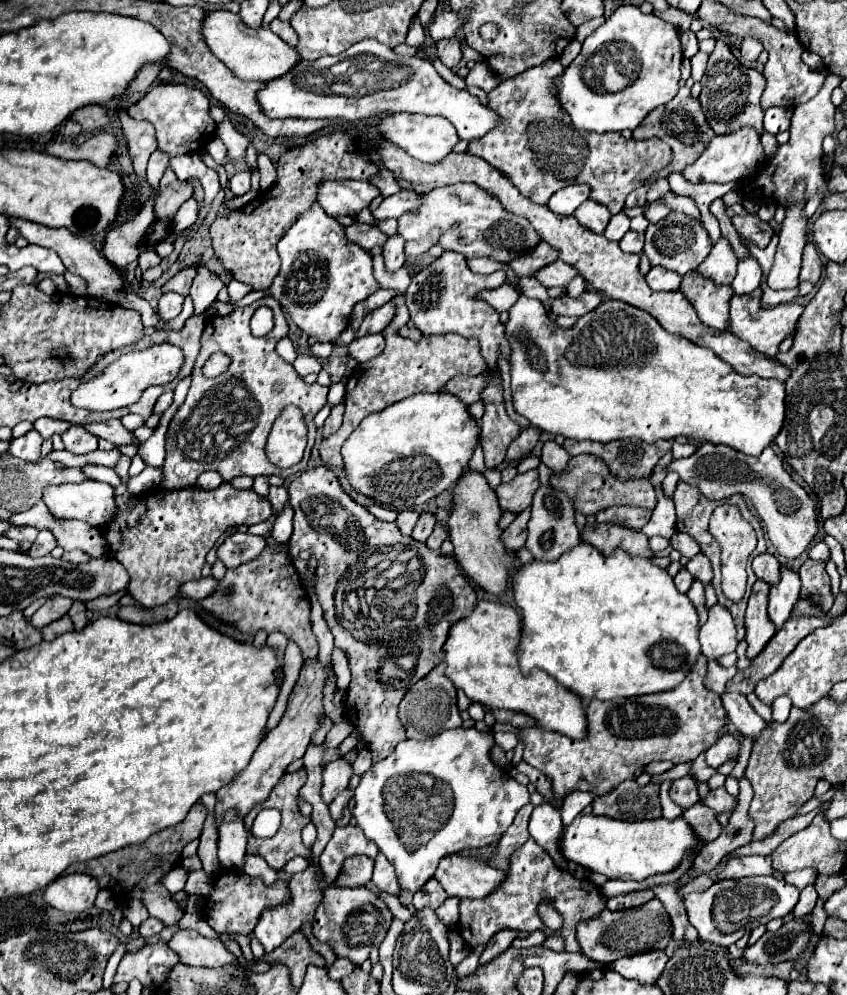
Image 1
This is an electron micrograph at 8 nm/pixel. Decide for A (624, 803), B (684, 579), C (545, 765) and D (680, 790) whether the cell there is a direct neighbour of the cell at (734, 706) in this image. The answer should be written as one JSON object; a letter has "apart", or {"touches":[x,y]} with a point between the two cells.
{"A":"apart","B":"apart","C":{"touches":[724,708]},"D":"apart"}

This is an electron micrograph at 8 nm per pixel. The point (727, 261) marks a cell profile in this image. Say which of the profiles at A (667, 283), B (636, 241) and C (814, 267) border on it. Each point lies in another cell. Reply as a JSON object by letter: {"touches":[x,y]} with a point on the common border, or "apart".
{"A":"apart","B":"apart","C":"apart"}

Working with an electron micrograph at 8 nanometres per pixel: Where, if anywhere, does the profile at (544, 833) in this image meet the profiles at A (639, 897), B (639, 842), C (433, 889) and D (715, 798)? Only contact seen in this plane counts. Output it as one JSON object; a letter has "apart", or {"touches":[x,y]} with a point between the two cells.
{"A":"apart","B":{"touches":[560,845]},"C":"apart","D":"apart"}

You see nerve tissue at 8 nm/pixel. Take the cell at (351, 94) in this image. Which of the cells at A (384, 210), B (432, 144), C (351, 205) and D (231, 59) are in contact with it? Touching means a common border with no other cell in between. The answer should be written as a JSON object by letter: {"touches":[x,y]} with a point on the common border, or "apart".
{"A":"apart","B":{"touches":[432,114]},"C":"apart","D":{"touches":[285,73]}}

